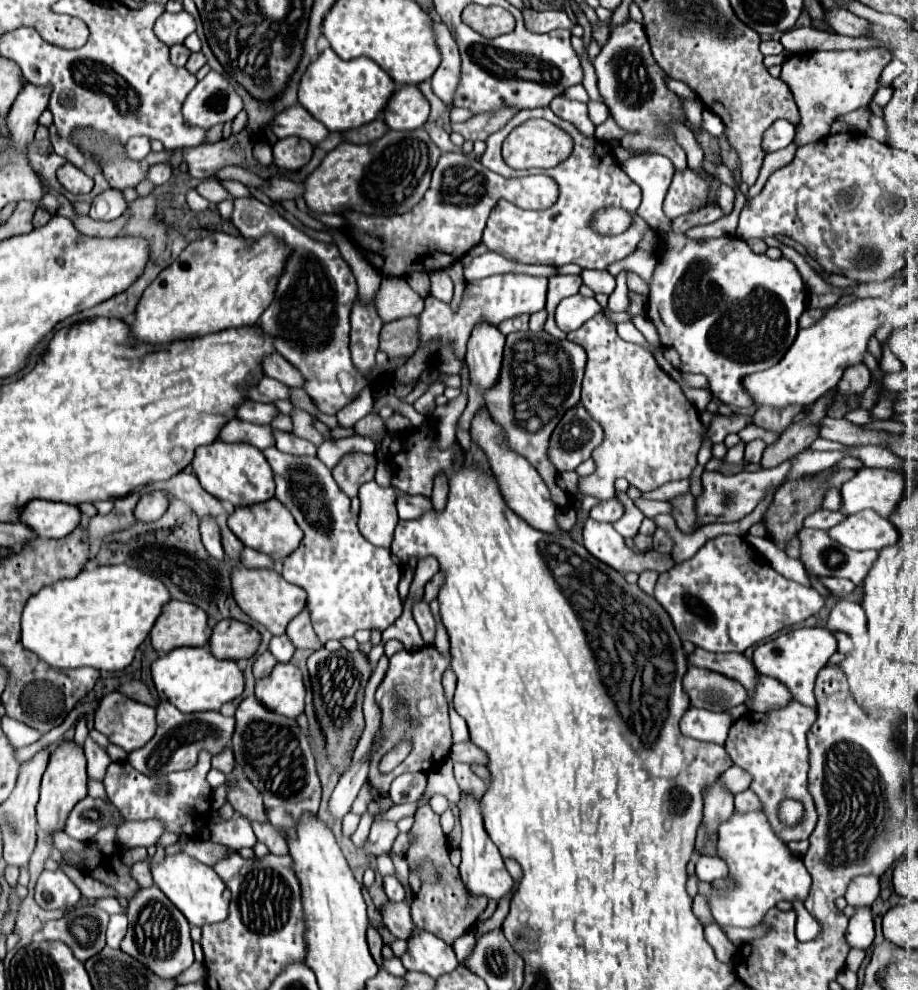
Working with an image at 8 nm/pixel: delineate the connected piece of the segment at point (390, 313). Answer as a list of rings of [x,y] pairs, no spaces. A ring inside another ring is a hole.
[[[383,277],[375,305],[383,321],[419,315],[423,311],[423,299],[407,285],[407,281],[391,277]]]

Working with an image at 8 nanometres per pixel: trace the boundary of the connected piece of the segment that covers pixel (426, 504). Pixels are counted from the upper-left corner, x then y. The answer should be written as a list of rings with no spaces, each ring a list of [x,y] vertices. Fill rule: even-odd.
[[[405,495],[405,497],[399,497],[397,499],[397,511],[399,511],[399,519],[417,519],[421,517],[423,513],[431,511],[433,509],[433,503],[429,497],[423,497],[423,495]]]

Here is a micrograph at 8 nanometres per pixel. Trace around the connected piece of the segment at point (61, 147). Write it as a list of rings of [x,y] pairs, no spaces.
[[[50,135],[49,139],[54,151],[58,155],[66,158],[68,162],[71,162],[76,167],[82,168],[82,160],[84,160],[85,157],[83,157],[83,154],[78,150],[79,147],[77,147],[76,144],[58,135]]]

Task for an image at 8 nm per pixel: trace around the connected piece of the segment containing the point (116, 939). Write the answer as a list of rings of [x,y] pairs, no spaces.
[[[111,915],[109,929],[107,929],[107,945],[111,949],[119,949],[119,943],[125,937],[125,931],[127,931],[127,917],[125,915]]]

